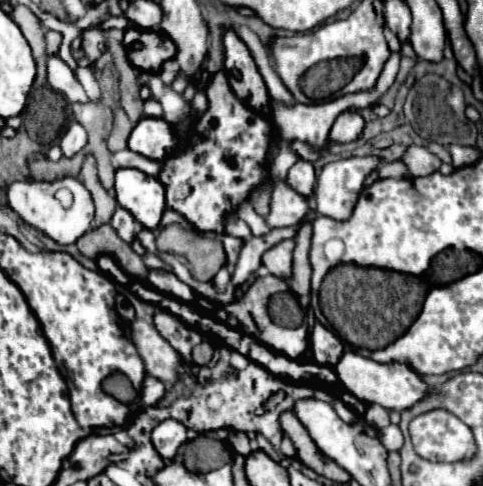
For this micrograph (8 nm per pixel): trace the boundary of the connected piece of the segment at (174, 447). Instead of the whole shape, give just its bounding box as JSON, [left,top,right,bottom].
[151,420,187,460]

